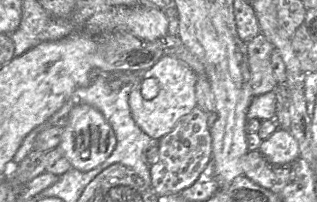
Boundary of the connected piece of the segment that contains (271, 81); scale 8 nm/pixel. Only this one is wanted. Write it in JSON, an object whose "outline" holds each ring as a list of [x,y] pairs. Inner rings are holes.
{"outline":[[[260,33],[246,47],[253,96],[274,91],[278,85],[271,63],[274,46]]]}

